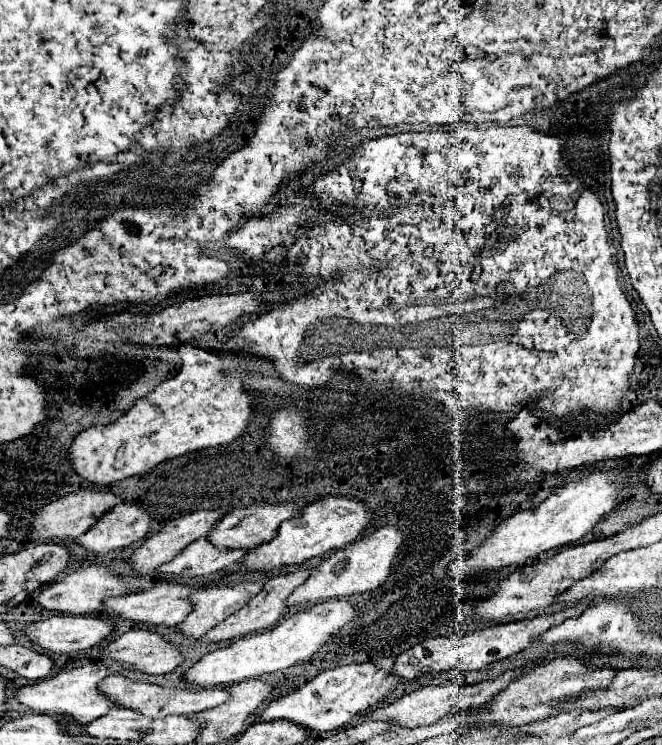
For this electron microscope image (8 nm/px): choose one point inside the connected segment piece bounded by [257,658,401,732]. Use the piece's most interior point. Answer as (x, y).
(330, 701)

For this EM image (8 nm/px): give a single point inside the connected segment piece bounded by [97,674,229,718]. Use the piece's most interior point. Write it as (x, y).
(151, 700)

